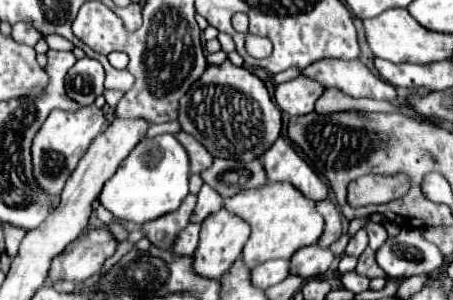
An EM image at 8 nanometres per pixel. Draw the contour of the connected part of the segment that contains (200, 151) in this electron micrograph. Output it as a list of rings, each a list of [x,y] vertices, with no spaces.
[[[178,131],[174,137],[182,143],[182,147],[184,147],[186,153],[188,153],[190,173],[202,173],[206,167],[210,167],[210,163],[214,161],[214,157],[210,157],[208,151],[206,151],[192,135],[188,135],[188,133],[184,133],[184,131]]]

